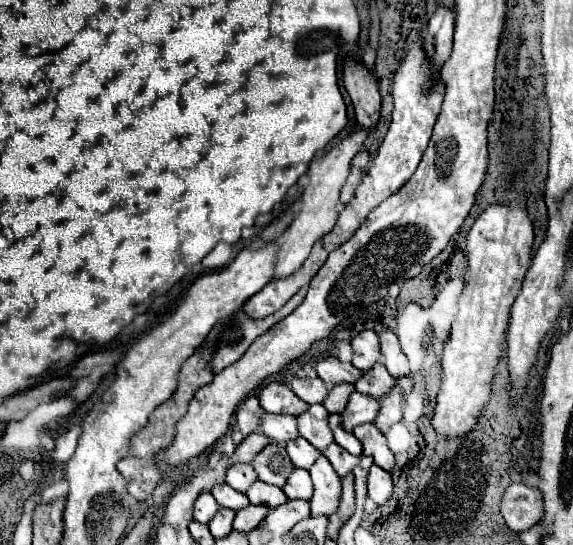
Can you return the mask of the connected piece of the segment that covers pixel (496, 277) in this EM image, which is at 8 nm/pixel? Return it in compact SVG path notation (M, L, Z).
M520 199L518 207L504 203L504 205L490 205L472 225L468 233L468 273L470 279L466 281L466 287L458 301L458 315L452 323L450 337L444 343L442 353L442 387L436 395L436 409L432 417L432 427L440 437L446 439L458 439L470 433L474 425L478 425L478 419L482 417L482 409L486 407L486 401L490 401L492 393L492 379L494 369L502 357L502 343L508 331L508 315L514 299L520 293L524 275L532 261L532 249L534 249L534 227L526 211L526 201Z

